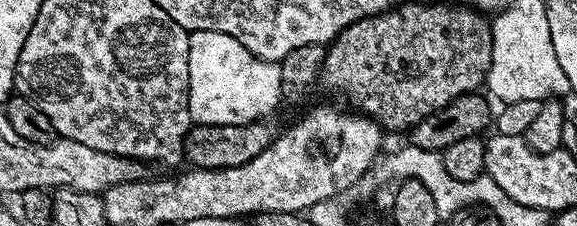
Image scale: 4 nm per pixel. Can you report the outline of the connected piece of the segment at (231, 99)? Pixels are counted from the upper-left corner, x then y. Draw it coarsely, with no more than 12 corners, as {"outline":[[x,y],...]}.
{"outline":[[193,31],[191,122],[247,125],[282,101],[280,64]]}

